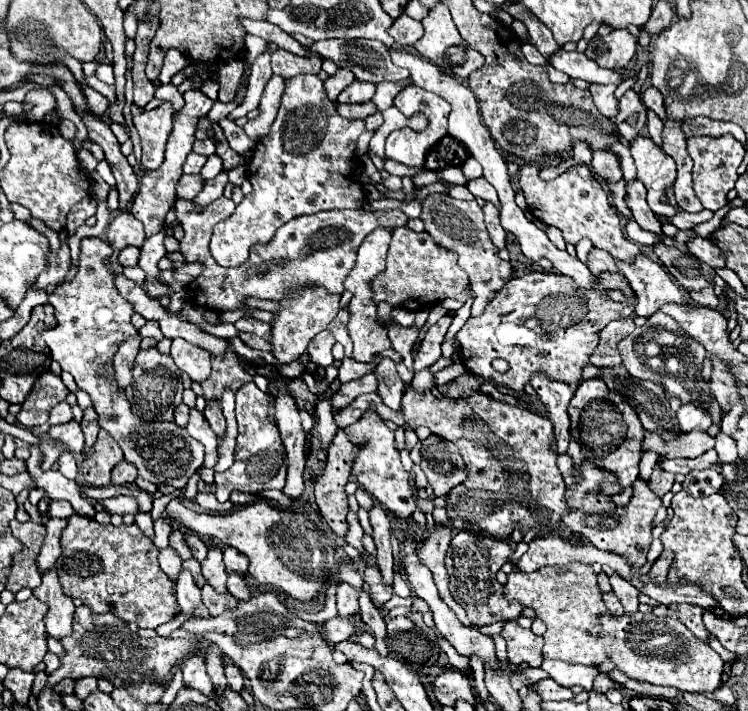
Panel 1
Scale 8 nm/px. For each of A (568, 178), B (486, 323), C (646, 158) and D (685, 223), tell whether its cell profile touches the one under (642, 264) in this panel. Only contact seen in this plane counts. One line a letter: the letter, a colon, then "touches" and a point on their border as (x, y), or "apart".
A: touches (631, 259)
B: touches (632, 289)
C: apart
D: apart

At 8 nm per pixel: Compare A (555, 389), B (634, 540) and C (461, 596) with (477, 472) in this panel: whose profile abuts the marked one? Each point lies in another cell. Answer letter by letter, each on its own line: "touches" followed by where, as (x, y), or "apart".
A: touches (552, 435)
B: touches (563, 497)
C: touches (481, 534)

